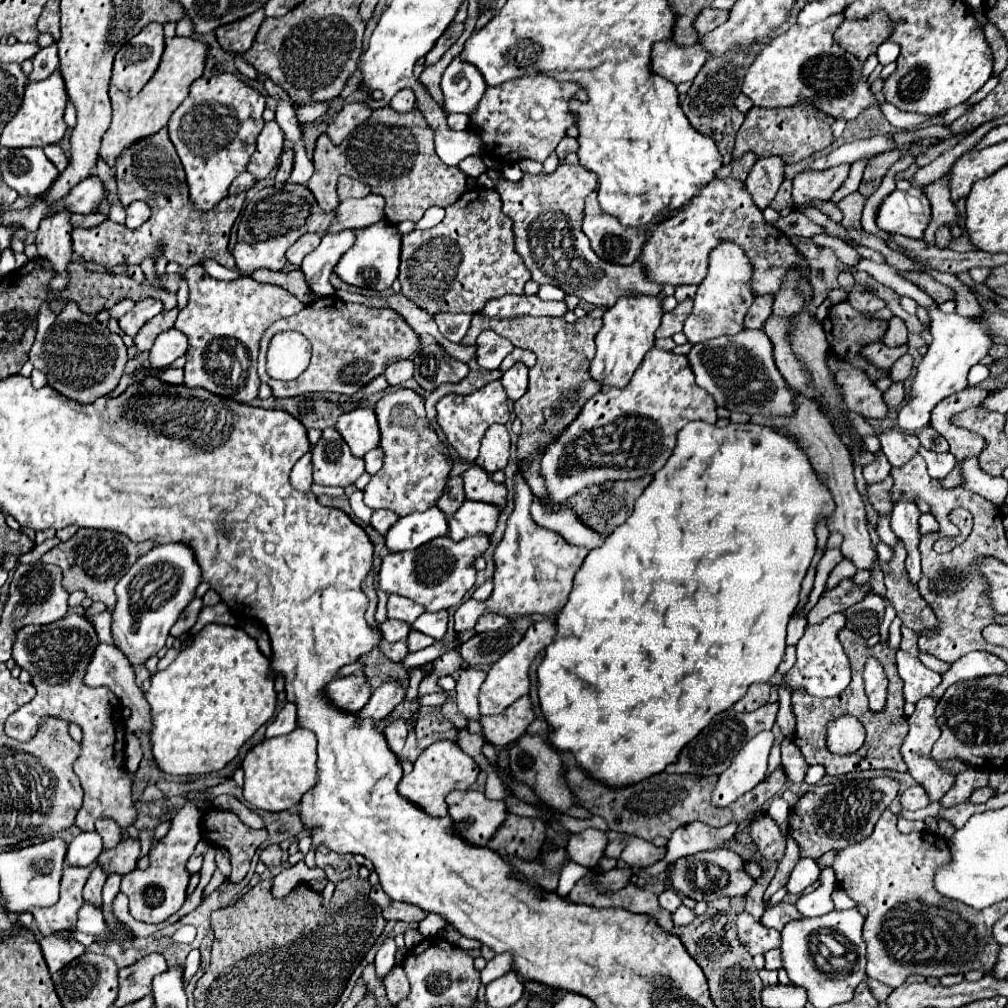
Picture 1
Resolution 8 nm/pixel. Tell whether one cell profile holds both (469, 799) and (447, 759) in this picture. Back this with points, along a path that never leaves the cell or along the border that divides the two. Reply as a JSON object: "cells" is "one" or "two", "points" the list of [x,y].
{"cells":"two","points":[[448,816],[445,802],[447,794],[449,792],[452,792],[453,790],[463,791],[470,789]]}

